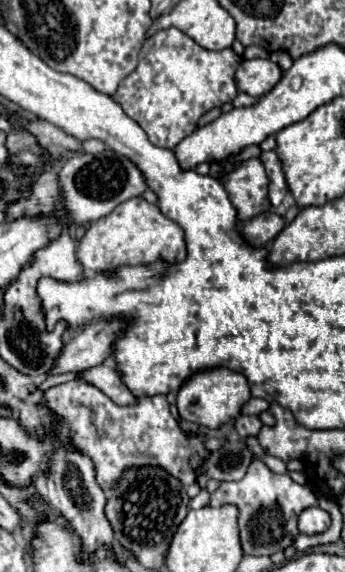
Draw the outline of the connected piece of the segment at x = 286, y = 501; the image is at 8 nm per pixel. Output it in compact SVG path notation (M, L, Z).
M254 459L244 479L220 483L220 487L212 493L210 507L220 507L226 503L240 509L238 525L244 555L272 555L292 545L294 537L298 535L298 515L304 509L318 505L318 497L310 487L292 481L290 475L276 475L264 465L264 461Z

